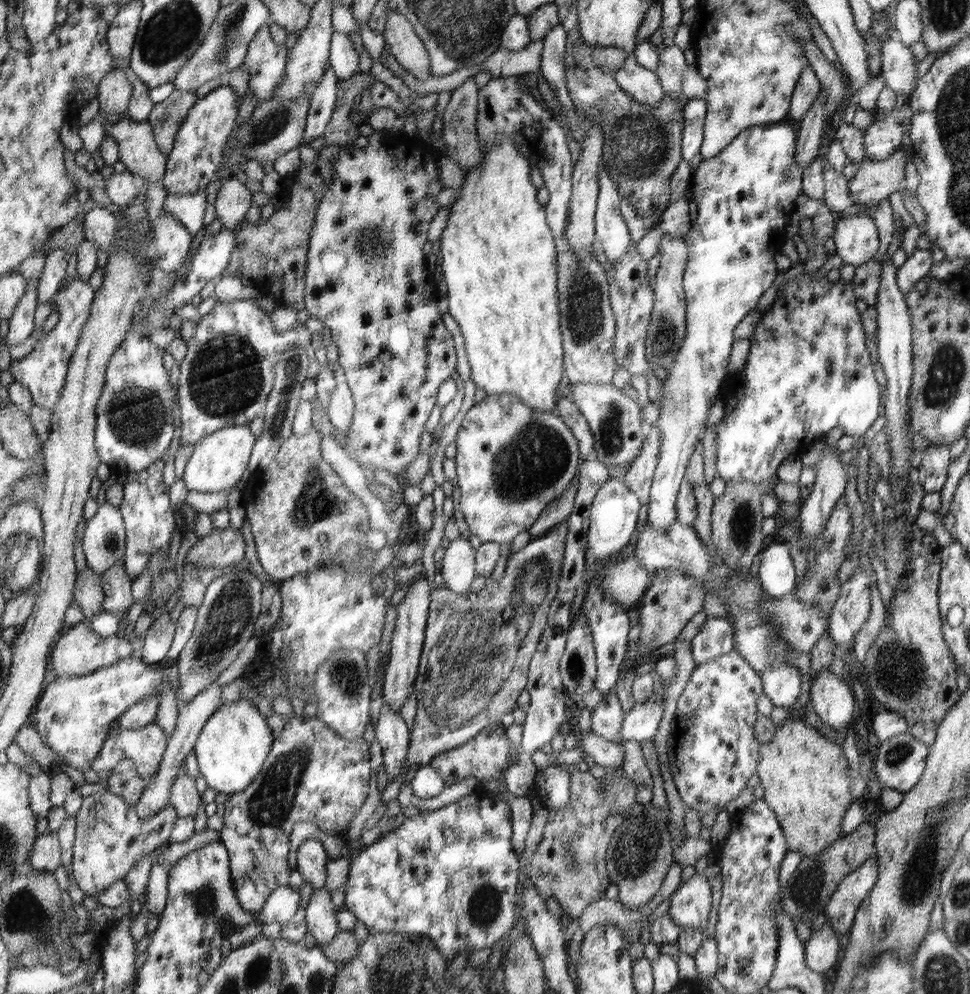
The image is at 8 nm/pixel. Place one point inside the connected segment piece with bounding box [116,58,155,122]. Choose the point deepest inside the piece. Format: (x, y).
(141, 105)

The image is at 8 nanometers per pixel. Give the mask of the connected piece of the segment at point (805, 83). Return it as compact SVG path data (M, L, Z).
M810 66L803 71L799 78L799 84L795 86L795 92L791 96L791 108L788 114L790 123L799 126L802 118L805 118L814 100L821 94L821 82L816 77Z

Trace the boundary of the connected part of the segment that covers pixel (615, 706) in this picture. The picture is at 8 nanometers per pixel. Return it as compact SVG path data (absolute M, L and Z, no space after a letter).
M610 689L608 693L603 694L602 701L591 710L591 730L612 741L620 744L620 729L624 723L624 711L618 701L616 690Z

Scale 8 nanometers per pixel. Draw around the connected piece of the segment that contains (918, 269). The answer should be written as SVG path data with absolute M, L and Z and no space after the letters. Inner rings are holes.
M916 249L912 255L907 256L904 264L897 268L896 283L906 294L920 282L926 274L929 274L931 266L934 264L932 253L929 249Z

